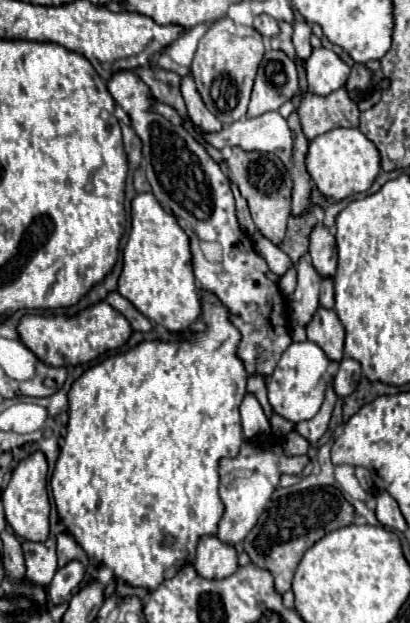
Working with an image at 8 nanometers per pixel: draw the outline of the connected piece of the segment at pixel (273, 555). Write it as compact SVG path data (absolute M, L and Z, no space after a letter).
M313 486L305 490L277 488L269 506L259 516L259 522L247 534L243 548L255 566L273 574L277 594L285 594L291 590L291 580L303 552L325 534L349 526L353 522L353 514L353 506L335 486Z

